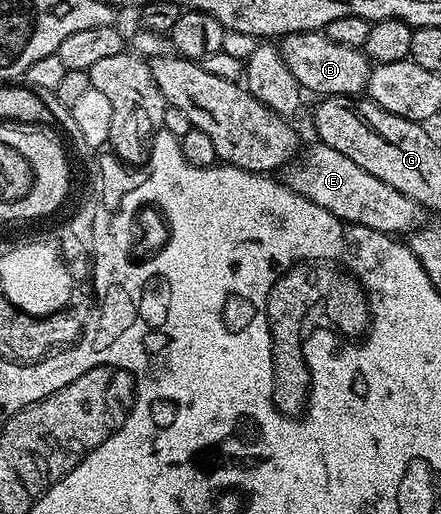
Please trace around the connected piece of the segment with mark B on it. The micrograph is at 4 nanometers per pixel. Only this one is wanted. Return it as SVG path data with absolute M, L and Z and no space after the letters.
M324 31L296 32L290 36L282 36L279 40L281 57L287 62L287 70L295 74L299 86L306 93L314 92L314 97L347 96L357 98L365 92L371 61L364 51L351 46L339 46L339 42L331 42Z

